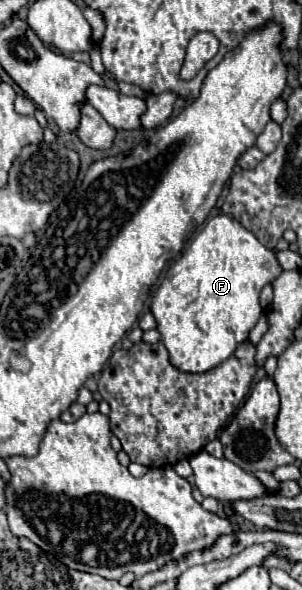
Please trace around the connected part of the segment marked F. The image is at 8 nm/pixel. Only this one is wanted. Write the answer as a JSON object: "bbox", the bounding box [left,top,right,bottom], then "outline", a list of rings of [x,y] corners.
{"bbox":[151,213,283,373],"outline":[[[221,213],[211,217],[201,233],[197,233],[191,245],[181,253],[181,257],[169,267],[151,301],[151,313],[157,319],[157,329],[161,333],[163,345],[169,351],[171,363],[185,373],[203,373],[225,361],[235,347],[249,337],[249,331],[263,313],[259,305],[259,293],[265,285],[273,283],[281,271],[283,269],[277,261],[277,253],[267,249],[233,215]]]}

